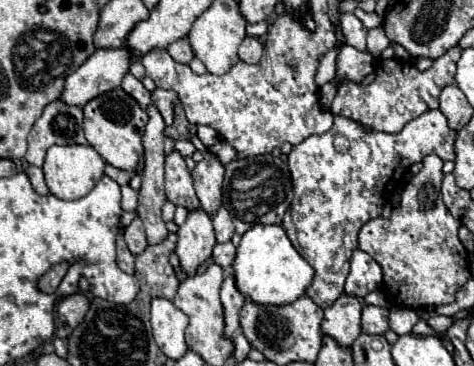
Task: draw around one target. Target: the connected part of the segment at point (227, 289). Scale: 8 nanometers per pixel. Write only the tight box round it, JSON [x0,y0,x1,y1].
[221,274,245,336]

